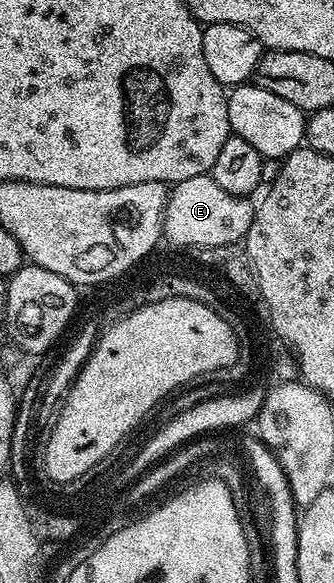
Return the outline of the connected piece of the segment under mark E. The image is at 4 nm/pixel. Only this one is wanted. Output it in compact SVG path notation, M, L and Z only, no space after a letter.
M211 174L199 175L198 177L186 177L186 181L175 184L171 188L168 204L164 210L163 238L169 243L221 245L227 242L239 244L244 236L248 234L250 225L256 216L256 208L251 198L234 193L226 193L218 181L214 181Z

